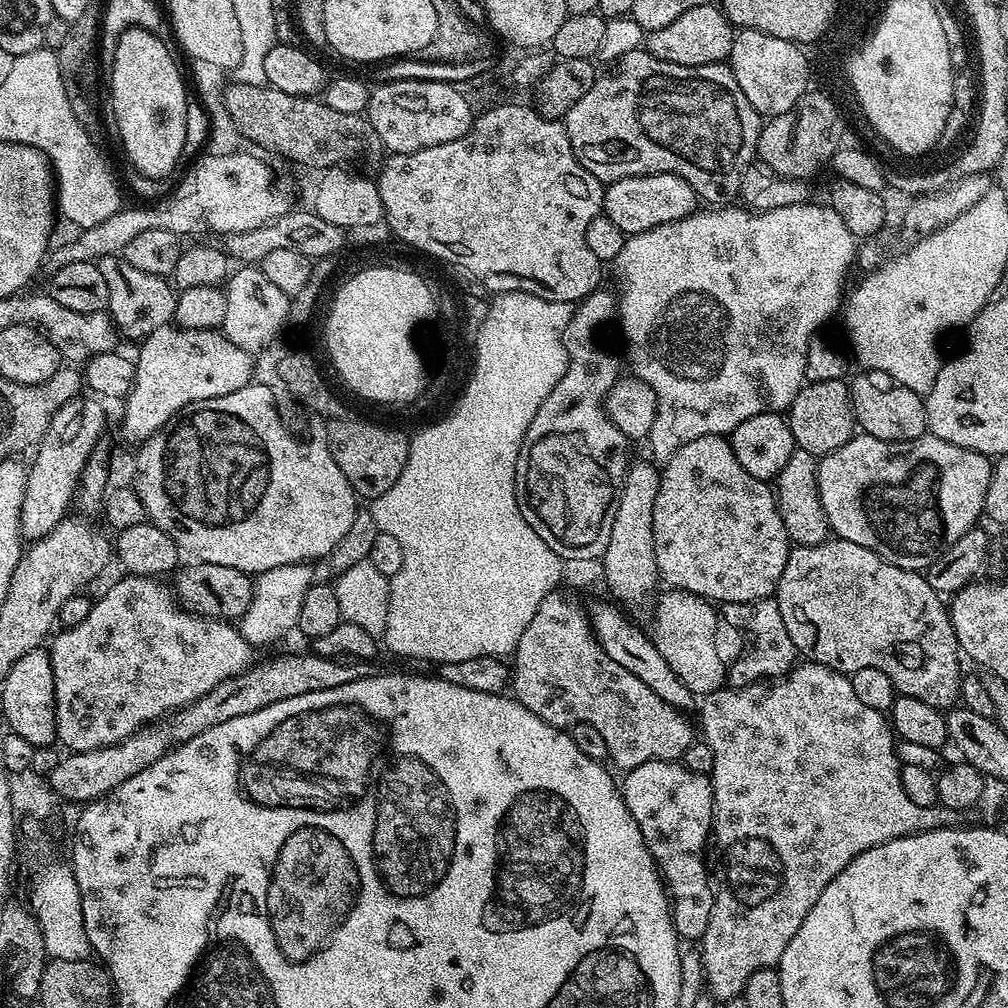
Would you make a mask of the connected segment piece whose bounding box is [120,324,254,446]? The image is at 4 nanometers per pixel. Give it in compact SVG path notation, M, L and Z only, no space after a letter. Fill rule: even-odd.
M167 324L150 334L139 345L140 356L135 357L136 381L131 392L123 401L124 425L120 432L124 440L133 446L139 446L157 431L161 426L180 415L181 412L192 407L193 404L209 400L210 398L222 398L222 394L234 394L234 390L242 390L254 380L254 360L249 353L238 350L234 342L230 342L223 331L211 328L210 330L190 330Z

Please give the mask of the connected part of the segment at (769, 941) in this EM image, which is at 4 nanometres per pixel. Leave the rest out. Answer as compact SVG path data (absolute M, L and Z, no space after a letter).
M804 662L799 666L793 667L792 671L787 676L783 677L773 688L764 688L768 686L753 686L751 688L734 688L725 686L719 688L718 691L712 692L710 695L703 697L698 704L698 713L700 712L700 724L704 727L702 732L703 739L707 740L710 750L714 750L714 766L710 773L712 781L712 826L714 829L714 848L716 844L716 861L711 861L710 864L710 880L712 885L712 909L710 910L710 926L706 926L706 934L702 938L702 943L699 945L700 957L704 963L704 979L706 988L709 993L717 1001L723 1002L726 1000L735 1000L741 995L746 986L746 978L750 978L750 974L754 974L754 970L762 970L763 968L776 968L780 963L782 954L786 950L786 946L790 946L790 938L794 938L794 934L798 934L798 926L802 926L802 922L806 922L806 914L810 914L810 910L814 906L814 902L818 902L818 898L822 894L822 890L826 890L826 886L830 882L834 882L834 878L838 878L838 874L842 874L842 870L846 870L846 866L854 858L858 858L866 850L877 848L879 844L885 844L891 840L897 840L903 836L911 836L918 832L929 832L935 828L951 828L961 823L961 813L954 808L945 808L937 806L927 808L926 806L918 806L915 802L910 802L910 798L906 798L906 794L902 790L902 782L900 781L900 766L901 762L897 756L897 737L892 731L891 723L886 719L885 713L878 710L870 710L870 706L865 706L864 703L854 694L854 686L851 679L843 672L835 672L832 668L827 668L821 664Z

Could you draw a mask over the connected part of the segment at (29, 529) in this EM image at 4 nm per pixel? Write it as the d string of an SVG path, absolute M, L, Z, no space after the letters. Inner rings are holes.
M77 398L66 402L66 406L62 406L62 410L54 414L46 434L40 439L39 444L35 445L36 457L28 468L26 494L20 515L23 535L29 541L42 539L54 530L54 526L58 526L60 520L65 519L67 512L64 511L73 503L82 470L90 454L101 443L105 405L96 398L84 399Z

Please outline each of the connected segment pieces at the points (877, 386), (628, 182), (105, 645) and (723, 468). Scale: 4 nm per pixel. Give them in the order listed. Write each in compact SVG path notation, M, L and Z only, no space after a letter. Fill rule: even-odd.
M870 368L857 373L850 380L852 415L863 435L890 441L913 440L925 435L928 419L924 413L925 397L921 393L906 390L906 386L894 382L890 374L882 374L882 370Z
M658 174L657 176L631 176L621 180L613 180L604 190L603 215L618 226L628 236L645 232L668 224L672 220L680 220L683 216L697 211L698 197L694 189L682 178L674 174Z
M127 574L121 575L121 577L117 584L110 585L101 594L100 601L97 599L93 603L90 614L86 614L86 618L82 618L82 622L78 622L72 628L57 631L50 640L50 645L52 644L50 655L54 670L54 702L56 703L56 740L68 752L98 750L122 742L126 737L133 736L139 728L144 728L147 724L154 724L166 716L171 716L178 709L185 708L190 702L202 698L202 694L210 694L210 690L214 690L214 686L218 686L218 682L242 674L254 663L254 657L252 657L254 645L242 635L239 627L233 626L226 620L211 616L197 616L194 612L187 612L185 608L180 607L180 601L176 599L173 589L169 585L167 588L164 582L159 579L151 576L129 576Z
M727 435L703 436L681 444L678 451L663 461L660 489L654 502L652 534L656 539L656 570L665 585L681 592L719 602L754 602L775 593L786 566L790 541L776 504L775 491L765 481L746 474L734 458Z

